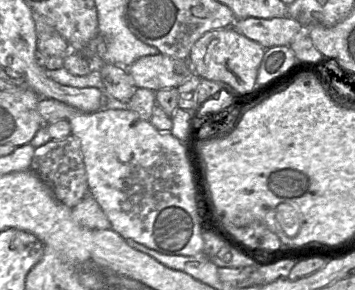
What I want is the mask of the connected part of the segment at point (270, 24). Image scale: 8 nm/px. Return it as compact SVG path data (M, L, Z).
M289 16L236 19L231 27L264 48L290 46L294 38L303 33L303 26Z

